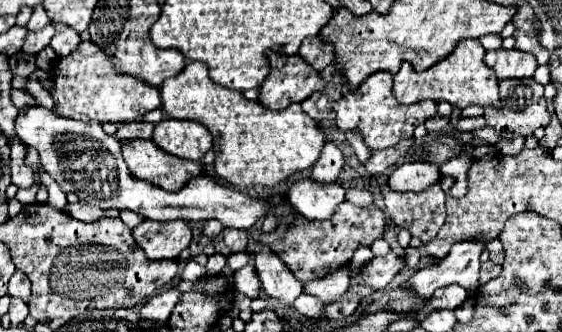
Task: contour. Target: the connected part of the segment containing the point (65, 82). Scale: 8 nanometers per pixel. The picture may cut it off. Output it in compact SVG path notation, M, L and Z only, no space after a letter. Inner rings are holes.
M81 41L79 47L71 55L59 59L59 63L53 69L53 83L55 87L51 95L57 101L55 113L69 117L69 119L83 119L83 121L97 121L97 123L131 123L131 121L141 121L143 115L153 109L161 109L159 89L151 85L143 85L135 77L115 75L111 59L107 57L107 53L103 53L103 49L93 45L93 41Z

